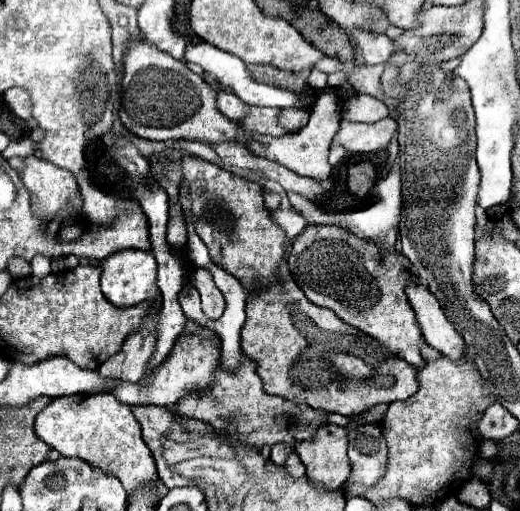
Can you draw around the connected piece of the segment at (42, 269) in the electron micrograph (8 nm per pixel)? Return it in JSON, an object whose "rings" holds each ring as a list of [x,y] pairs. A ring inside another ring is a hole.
{"rings":[[[36,255],[32,259],[32,269],[34,269],[34,275],[40,277],[40,279],[46,277],[46,275],[50,275],[50,259],[44,257],[44,255]]]}

